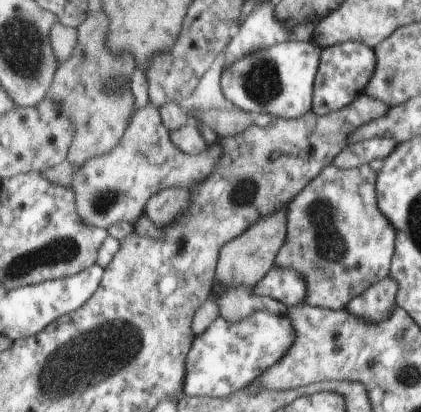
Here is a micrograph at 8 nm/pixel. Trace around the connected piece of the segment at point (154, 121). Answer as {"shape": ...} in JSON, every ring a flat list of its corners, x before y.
{"shape":[[152,104,137,109,123,139,110,153,92,157,79,169,72,180,71,190,75,193,75,204,85,224,108,229,122,222,135,224,144,214,146,203,152,195,169,187,192,189,210,177,214,165,220,161,222,149,218,140,208,145,198,155,182,153,172,141,169,131,160,119,160,113]]}

